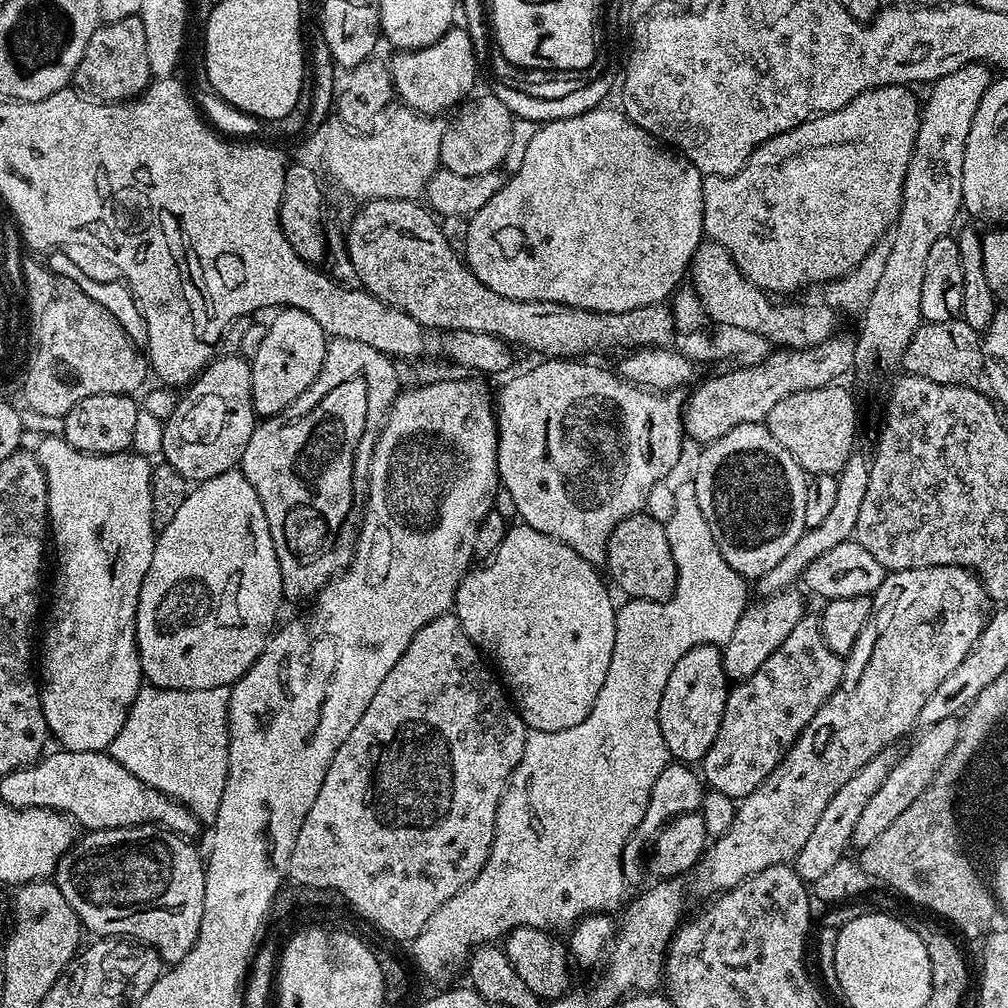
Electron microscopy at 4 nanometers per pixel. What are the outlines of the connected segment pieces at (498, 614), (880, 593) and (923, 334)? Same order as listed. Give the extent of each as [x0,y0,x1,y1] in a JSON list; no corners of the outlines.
[[454,522,617,732],[690,566,990,898],[903,318,984,385]]

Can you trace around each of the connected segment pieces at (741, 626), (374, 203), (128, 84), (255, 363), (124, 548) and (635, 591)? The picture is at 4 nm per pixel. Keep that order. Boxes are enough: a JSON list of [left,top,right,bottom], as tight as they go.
[[722,590,806,682],[346,198,677,358],[72,15,152,102],[250,307,328,417],[34,435,157,752],[607,511,676,600]]

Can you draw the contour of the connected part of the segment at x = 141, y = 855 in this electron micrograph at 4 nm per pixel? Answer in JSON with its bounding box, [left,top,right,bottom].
[54,824,206,966]

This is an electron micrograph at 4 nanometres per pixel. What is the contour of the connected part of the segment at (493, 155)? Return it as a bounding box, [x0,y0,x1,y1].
[440,92,513,177]

